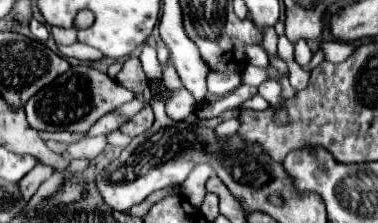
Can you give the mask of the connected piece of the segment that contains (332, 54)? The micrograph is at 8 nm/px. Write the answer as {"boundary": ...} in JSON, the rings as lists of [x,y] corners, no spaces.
{"boundary":[[[341,40],[321,44],[321,48],[325,50],[325,58],[329,62],[343,62],[345,58],[349,58],[349,54],[353,54],[355,46],[357,44],[353,44],[353,42],[341,42]]]}

